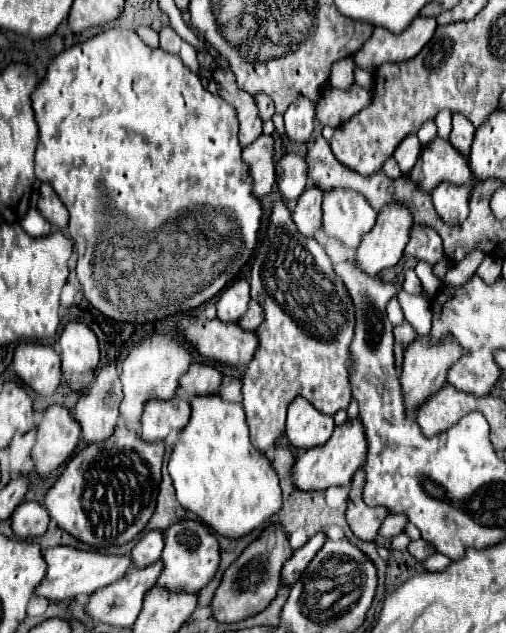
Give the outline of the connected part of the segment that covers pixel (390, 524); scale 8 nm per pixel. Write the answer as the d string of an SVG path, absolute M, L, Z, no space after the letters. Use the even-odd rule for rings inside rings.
M389 515L389 517L383 521L381 529L379 529L379 537L383 537L383 539L391 539L391 537L399 535L399 533L403 531L405 523L407 523L405 515Z

